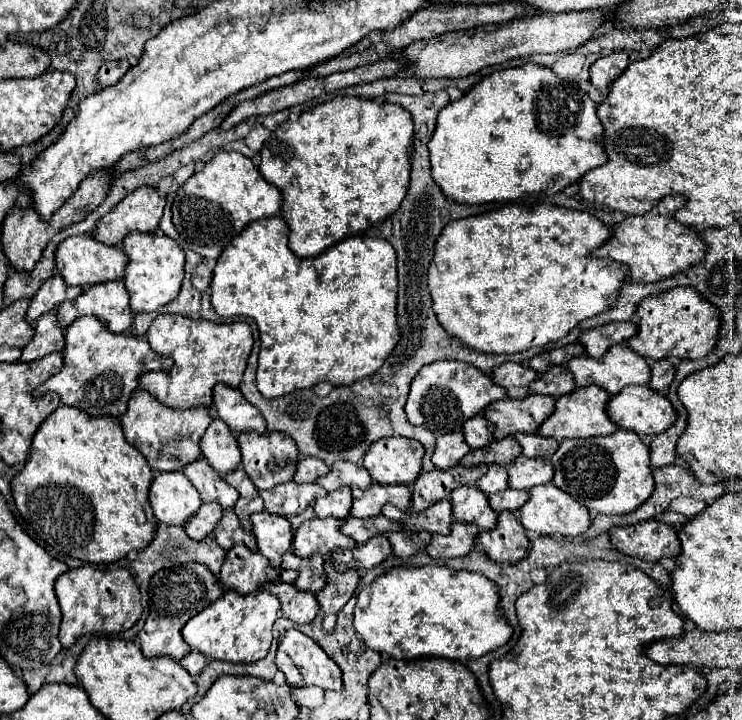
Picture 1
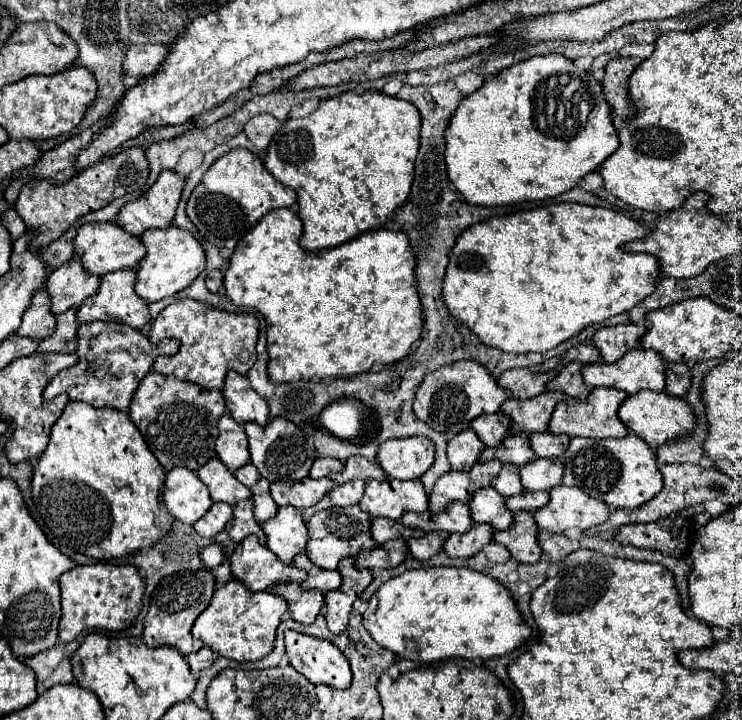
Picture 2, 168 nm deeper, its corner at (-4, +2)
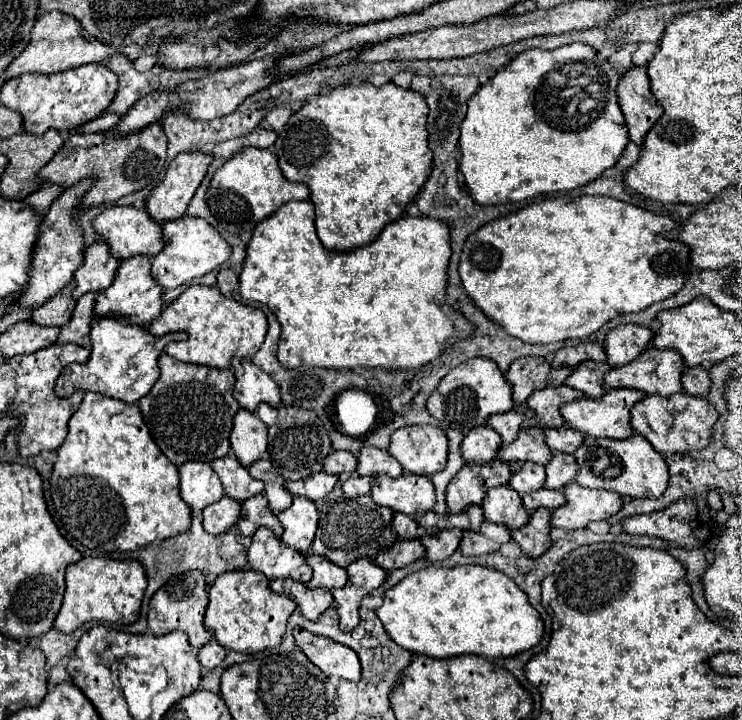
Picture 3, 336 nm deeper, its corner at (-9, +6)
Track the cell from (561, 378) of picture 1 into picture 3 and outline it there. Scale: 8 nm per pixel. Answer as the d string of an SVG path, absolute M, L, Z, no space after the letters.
M588 360L584 364L578 364L564 384L584 392L588 398L600 398L604 394L602 378L604 378L604 374L608 370L610 370L608 364L600 364L600 362Z

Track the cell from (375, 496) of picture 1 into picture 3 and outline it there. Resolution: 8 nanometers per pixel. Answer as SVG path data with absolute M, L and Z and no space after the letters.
M380 474L374 480L370 496L376 504L382 504L386 508L392 508L394 512L402 512L412 518L432 510L436 502L434 484L430 482L430 478L416 474L402 474L398 478Z

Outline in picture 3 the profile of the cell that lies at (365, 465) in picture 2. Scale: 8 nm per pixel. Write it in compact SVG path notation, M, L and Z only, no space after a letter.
M364 446L358 454L358 466L356 466L358 476L374 476L374 474L388 474L392 478L398 478L402 474L402 466L386 452L380 448Z

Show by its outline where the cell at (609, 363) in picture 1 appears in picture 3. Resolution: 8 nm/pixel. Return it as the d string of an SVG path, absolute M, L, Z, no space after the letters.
M650 346L630 364L610 368L610 372L604 376L604 384L606 384L606 388L636 388L646 394L670 396L670 394L676 394L682 390L682 384L680 384L682 370L684 370L684 362L676 350L658 350L658 348Z

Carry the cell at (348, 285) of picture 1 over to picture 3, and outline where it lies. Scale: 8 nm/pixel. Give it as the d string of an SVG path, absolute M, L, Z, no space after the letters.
M306 200L306 202L286 202L284 206L280 206L272 216L268 216L266 220L262 220L254 232L252 238L246 246L246 260L242 264L242 274L240 274L240 296L244 300L252 300L252 302L262 302L266 304L270 310L278 310L274 312L278 316L278 322L282 326L282 334L280 334L280 342L278 342L278 360L284 368L296 368L296 366L324 366L324 368L386 368L386 370L406 370L406 368L418 368L422 364L428 364L430 360L436 360L440 356L440 352L444 350L444 344L448 346L452 340L456 340L460 334L468 336L468 332L472 330L472 324L468 324L468 320L464 320L456 310L452 310L450 306L444 304L444 290L446 290L446 266L448 266L448 258L450 258L450 236L448 236L448 228L444 222L434 220L434 218L424 218L424 216L402 216L400 220L384 226L384 230L366 246L360 248L352 248L352 250L326 250L318 236L316 236L316 228L314 228L314 206Z

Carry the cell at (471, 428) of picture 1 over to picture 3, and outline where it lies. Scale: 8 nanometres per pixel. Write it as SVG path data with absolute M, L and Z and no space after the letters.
M512 410L512 412L506 412L504 416L490 416L486 424L502 436L504 444L510 444L512 440L516 440L522 422L524 422L524 414L518 410Z

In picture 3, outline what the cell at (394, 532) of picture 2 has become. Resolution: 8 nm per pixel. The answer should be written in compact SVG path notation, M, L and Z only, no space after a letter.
M398 512L394 514L394 520L392 520L392 532L398 538L422 538L426 534L424 528L420 528L414 518Z

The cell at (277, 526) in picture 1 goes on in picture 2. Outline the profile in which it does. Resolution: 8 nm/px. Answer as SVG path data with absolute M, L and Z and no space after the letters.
M281 506L277 516L263 522L263 532L267 534L267 548L285 564L291 564L297 554L305 552L307 526L293 506Z

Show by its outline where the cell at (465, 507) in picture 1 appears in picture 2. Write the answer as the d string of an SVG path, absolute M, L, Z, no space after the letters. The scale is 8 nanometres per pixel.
M483 488L475 492L469 508L473 522L491 524L497 530L505 530L513 524L513 512L505 506L505 498L495 488Z

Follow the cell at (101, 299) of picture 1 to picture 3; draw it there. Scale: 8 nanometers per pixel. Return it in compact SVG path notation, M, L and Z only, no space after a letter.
M134 256L120 262L114 282L96 294L94 314L100 318L116 318L130 324L150 324L162 312L162 288L150 276L150 258L148 256Z

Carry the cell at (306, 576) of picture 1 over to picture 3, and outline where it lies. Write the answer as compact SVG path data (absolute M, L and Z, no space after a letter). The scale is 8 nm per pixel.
M306 556L308 566L314 570L312 580L308 582L308 588L342 588L344 584L348 584L348 574L344 568L332 564L330 560L326 560L324 556Z

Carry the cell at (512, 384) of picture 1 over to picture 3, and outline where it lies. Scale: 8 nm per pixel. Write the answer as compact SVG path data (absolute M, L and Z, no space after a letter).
M524 356L512 362L506 380L512 384L514 400L524 402L532 392L548 386L560 386L570 376L572 368L552 368L546 358Z

